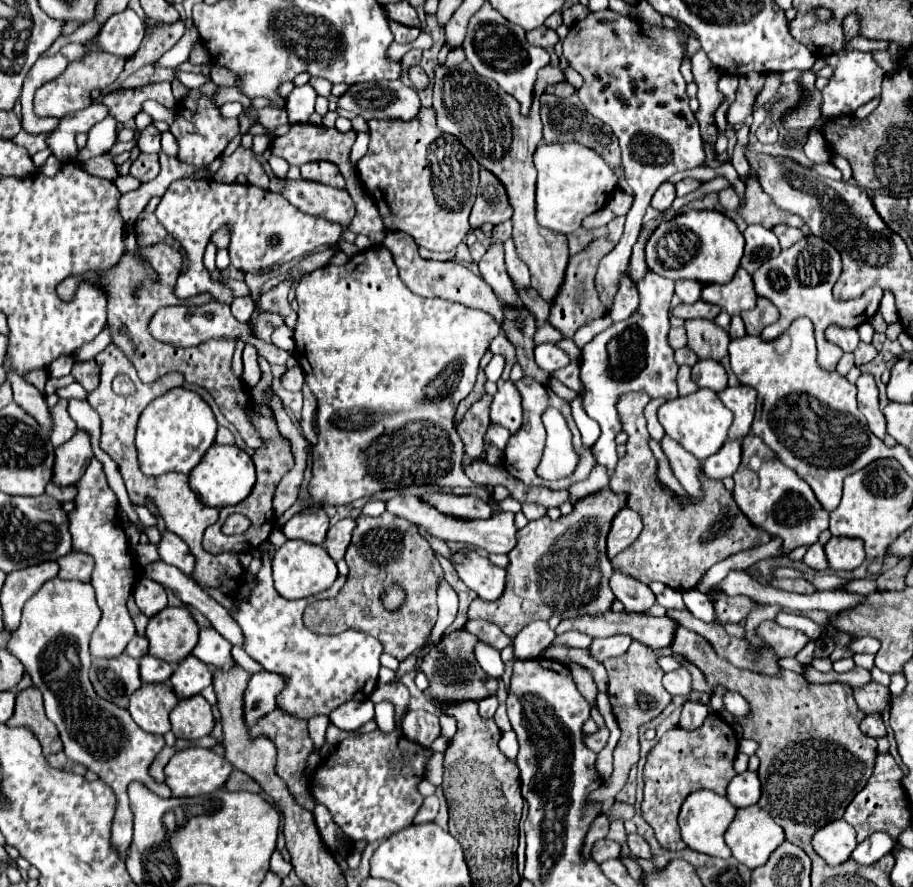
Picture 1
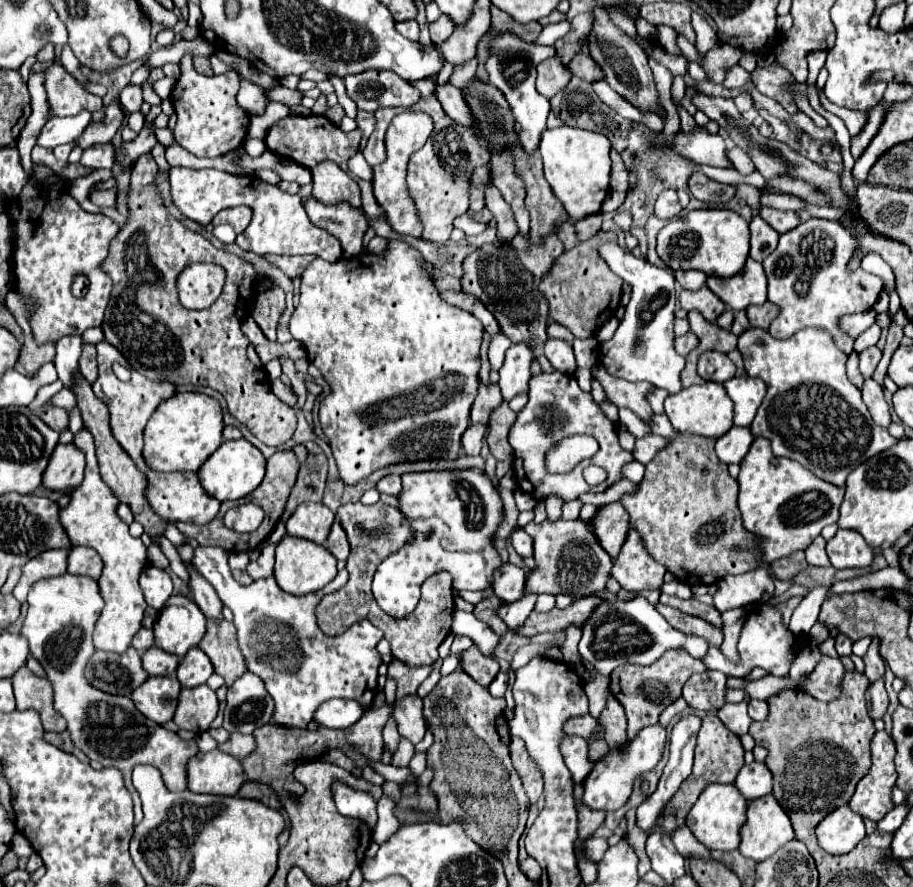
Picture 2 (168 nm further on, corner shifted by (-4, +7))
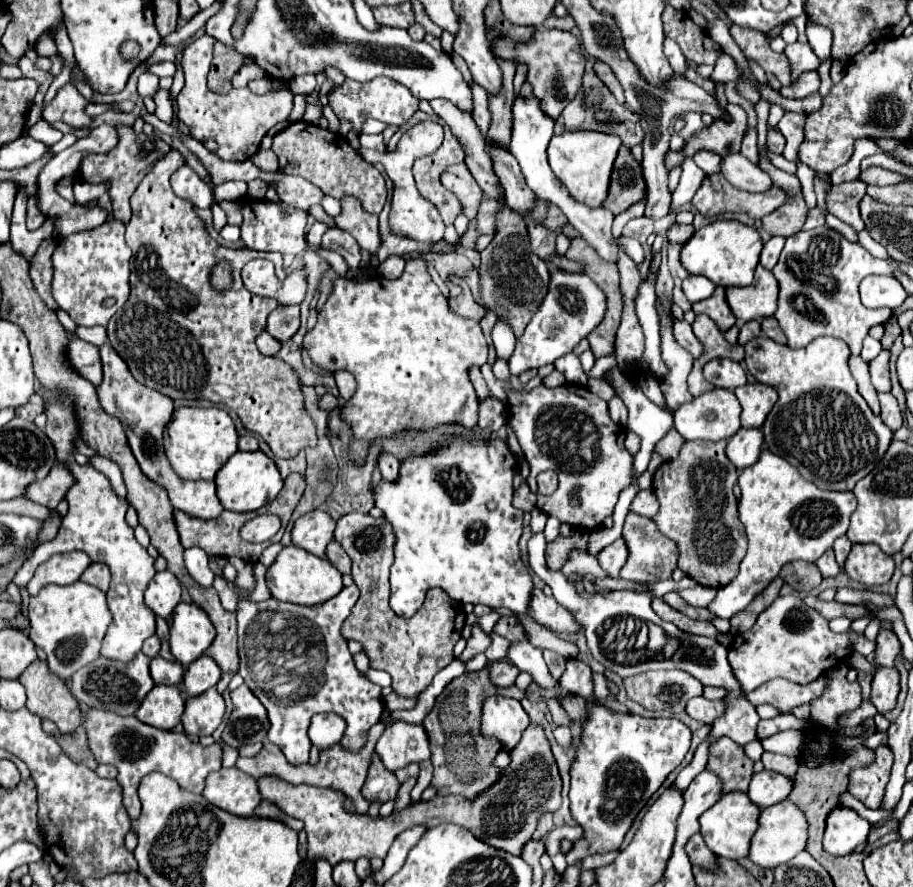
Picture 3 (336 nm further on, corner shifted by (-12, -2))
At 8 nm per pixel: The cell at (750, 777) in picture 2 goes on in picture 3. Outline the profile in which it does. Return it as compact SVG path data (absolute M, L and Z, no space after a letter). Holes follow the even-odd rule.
M760 771L752 775L748 797L752 803L756 803L760 809L766 809L770 805L776 805L788 797L792 791L792 781L776 771Z

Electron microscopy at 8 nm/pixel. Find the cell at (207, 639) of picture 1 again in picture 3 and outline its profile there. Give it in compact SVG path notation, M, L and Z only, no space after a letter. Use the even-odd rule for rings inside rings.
M190 547L184 551L184 561L186 561L186 569L190 571L190 575L204 587L210 587L214 583L214 573L208 567L208 555L198 549L198 547Z

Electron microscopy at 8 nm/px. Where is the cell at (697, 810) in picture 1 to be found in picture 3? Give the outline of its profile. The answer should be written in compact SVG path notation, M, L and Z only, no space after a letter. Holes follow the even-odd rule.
M730 791L724 793L718 803L714 803L708 811L704 811L704 815L700 815L700 833L714 855L726 859L742 859L748 855L750 839L758 829L758 817L760 809L748 799L746 793Z

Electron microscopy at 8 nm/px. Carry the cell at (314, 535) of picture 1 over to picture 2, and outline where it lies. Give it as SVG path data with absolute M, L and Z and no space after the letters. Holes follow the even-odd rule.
M308 502L296 508L296 512L286 522L286 530L290 536L324 544L330 534L332 522L334 522L334 512L330 512L330 508L326 508L324 504Z

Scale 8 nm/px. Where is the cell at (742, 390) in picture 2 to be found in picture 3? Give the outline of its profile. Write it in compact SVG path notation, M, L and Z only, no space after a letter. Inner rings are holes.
M748 383L734 389L734 393L742 405L742 427L762 427L766 415L778 399L778 393L770 385L762 383Z

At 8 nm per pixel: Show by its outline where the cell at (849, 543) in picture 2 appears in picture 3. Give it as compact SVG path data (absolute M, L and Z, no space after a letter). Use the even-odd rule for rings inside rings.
M852 545L844 571L850 579L860 581L866 587L884 585L894 573L894 559L876 545Z

